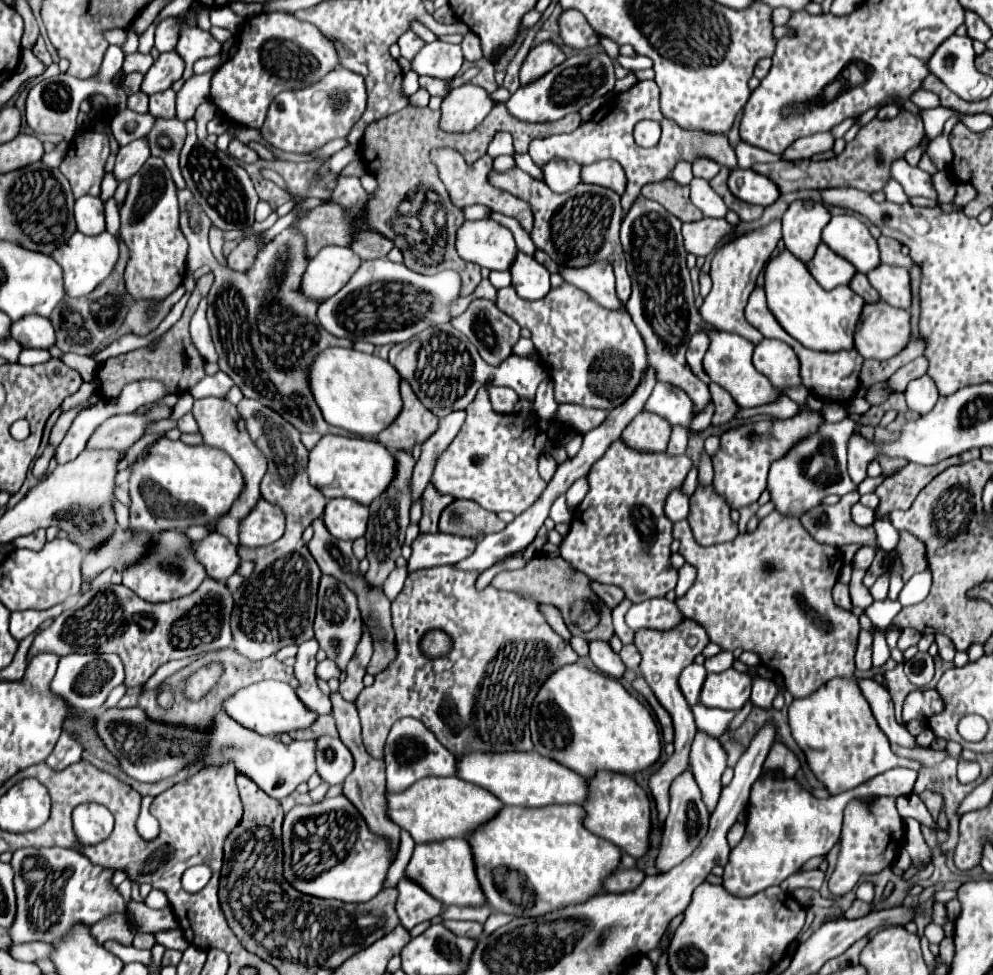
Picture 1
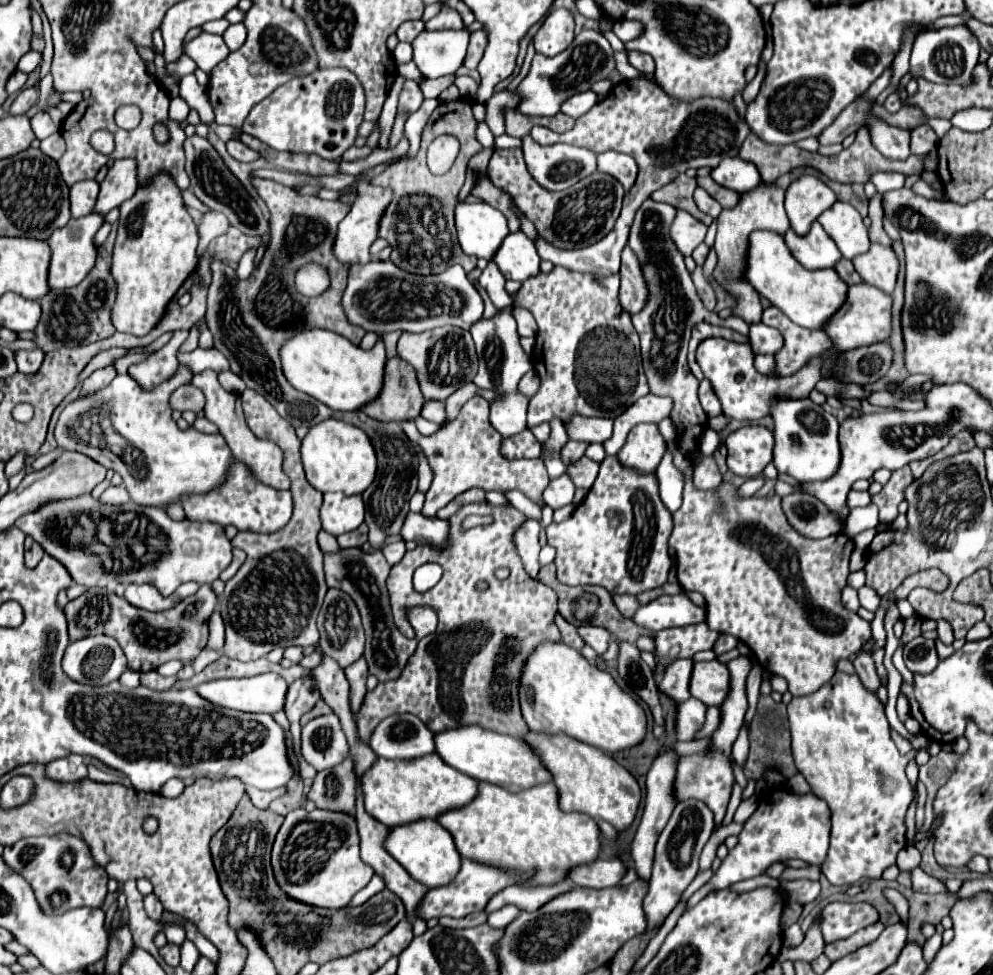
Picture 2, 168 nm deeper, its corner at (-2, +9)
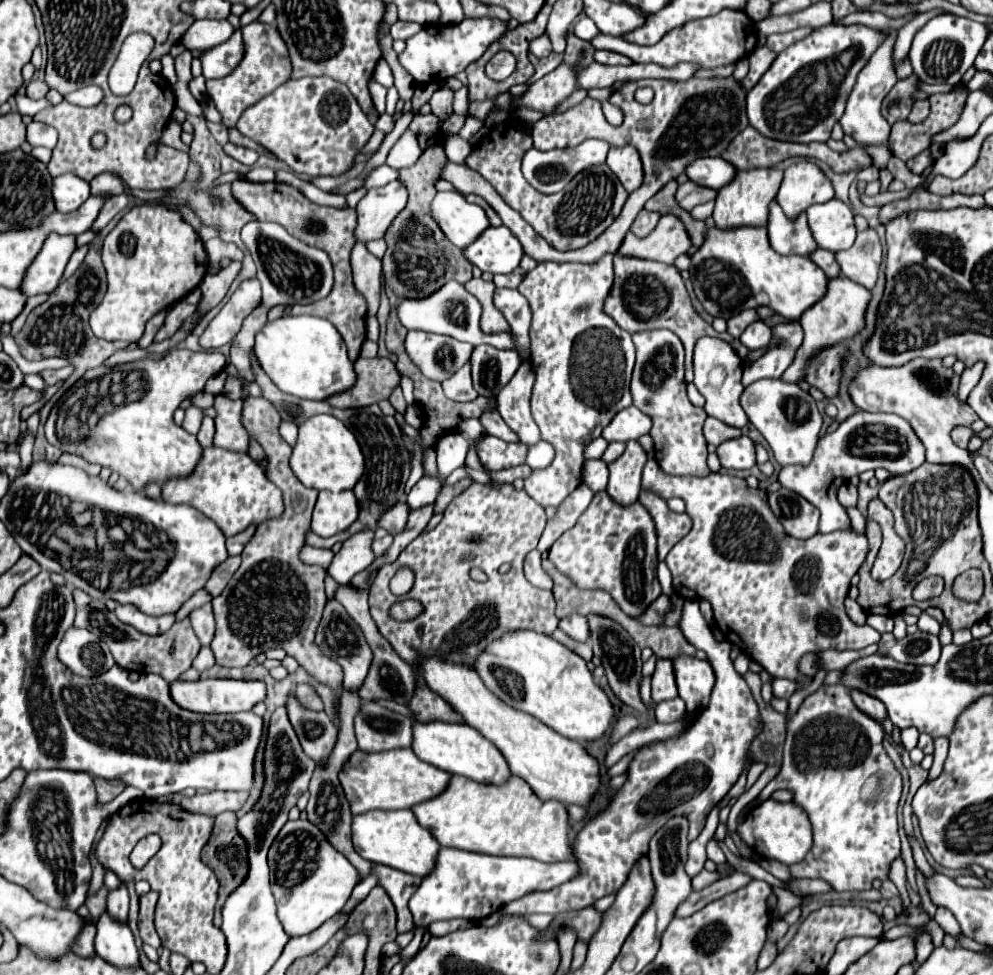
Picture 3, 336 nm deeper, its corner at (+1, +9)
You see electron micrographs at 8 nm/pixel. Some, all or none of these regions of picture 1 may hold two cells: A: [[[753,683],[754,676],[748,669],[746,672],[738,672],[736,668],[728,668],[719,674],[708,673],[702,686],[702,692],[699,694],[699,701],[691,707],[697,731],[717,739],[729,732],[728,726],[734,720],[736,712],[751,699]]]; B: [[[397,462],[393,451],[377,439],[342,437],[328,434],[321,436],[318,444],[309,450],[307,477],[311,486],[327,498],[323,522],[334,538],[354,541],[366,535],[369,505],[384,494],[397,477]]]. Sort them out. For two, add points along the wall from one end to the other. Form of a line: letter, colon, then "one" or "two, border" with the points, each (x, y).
A: two, border (698, 701), (708, 707), (730, 709), (735, 713)
B: two, border (327, 500), (334, 497), (350, 497), (368, 506)

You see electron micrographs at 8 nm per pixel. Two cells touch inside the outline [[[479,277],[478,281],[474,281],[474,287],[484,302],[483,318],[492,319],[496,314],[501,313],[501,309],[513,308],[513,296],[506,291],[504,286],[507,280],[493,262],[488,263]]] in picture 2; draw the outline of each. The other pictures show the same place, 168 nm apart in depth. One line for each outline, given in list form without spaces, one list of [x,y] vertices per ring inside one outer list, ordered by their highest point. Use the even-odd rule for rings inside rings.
[[[493,262],[488,263],[488,266],[482,270],[479,277],[480,286],[488,293],[495,307],[500,309],[513,308],[513,296],[506,291],[504,286],[507,280]]]
[[[474,281],[474,287],[477,289],[478,293],[480,293],[485,310],[484,310],[484,316],[485,319],[492,319],[496,314],[501,313],[501,309],[494,306],[494,303],[491,301],[490,297],[488,296],[488,293],[485,291],[483,287],[480,286],[480,283],[478,281]]]

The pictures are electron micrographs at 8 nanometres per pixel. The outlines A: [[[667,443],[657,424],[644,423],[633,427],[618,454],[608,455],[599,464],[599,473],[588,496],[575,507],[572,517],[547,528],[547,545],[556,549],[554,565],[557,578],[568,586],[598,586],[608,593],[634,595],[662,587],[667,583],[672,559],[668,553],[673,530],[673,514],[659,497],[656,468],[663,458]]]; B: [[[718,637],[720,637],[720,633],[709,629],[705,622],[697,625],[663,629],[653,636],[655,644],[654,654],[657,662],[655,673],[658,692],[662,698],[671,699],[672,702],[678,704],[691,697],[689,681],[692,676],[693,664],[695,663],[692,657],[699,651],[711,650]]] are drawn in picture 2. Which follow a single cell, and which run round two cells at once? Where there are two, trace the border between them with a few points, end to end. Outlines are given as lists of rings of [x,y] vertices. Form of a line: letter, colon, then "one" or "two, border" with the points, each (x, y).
A: two, border (614, 455), (624, 466), (632, 468), (637, 472), (654, 472)
B: two, border (691, 658), (682, 657), (673, 660), (657, 677)

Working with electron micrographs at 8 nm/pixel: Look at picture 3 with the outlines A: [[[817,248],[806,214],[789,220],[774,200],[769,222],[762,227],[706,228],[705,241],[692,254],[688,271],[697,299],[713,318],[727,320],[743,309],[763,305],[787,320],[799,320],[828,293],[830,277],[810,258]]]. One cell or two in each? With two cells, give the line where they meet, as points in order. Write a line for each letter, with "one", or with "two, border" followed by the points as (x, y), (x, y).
A: two, border (765, 225), (770, 245), (780, 254), (800, 255), (809, 258)

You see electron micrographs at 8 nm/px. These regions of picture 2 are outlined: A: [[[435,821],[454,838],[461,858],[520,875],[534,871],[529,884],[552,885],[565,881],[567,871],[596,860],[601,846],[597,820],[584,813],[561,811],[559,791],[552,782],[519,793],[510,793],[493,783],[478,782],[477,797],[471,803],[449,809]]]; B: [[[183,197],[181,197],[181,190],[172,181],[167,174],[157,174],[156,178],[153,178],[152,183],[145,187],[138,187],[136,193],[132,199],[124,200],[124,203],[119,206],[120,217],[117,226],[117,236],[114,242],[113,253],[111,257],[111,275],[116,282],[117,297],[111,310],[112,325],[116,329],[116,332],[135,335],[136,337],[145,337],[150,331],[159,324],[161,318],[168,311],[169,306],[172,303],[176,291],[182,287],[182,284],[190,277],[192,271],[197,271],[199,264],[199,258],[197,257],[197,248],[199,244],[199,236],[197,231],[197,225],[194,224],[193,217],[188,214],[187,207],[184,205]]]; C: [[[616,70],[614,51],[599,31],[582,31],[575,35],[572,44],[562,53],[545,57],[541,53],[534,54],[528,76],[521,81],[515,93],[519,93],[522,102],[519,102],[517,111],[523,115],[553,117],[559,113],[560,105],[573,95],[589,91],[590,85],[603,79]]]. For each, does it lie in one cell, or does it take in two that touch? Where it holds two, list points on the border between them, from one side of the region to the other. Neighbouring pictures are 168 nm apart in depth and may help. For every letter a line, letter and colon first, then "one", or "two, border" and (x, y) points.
A: one
B: one
C: one

